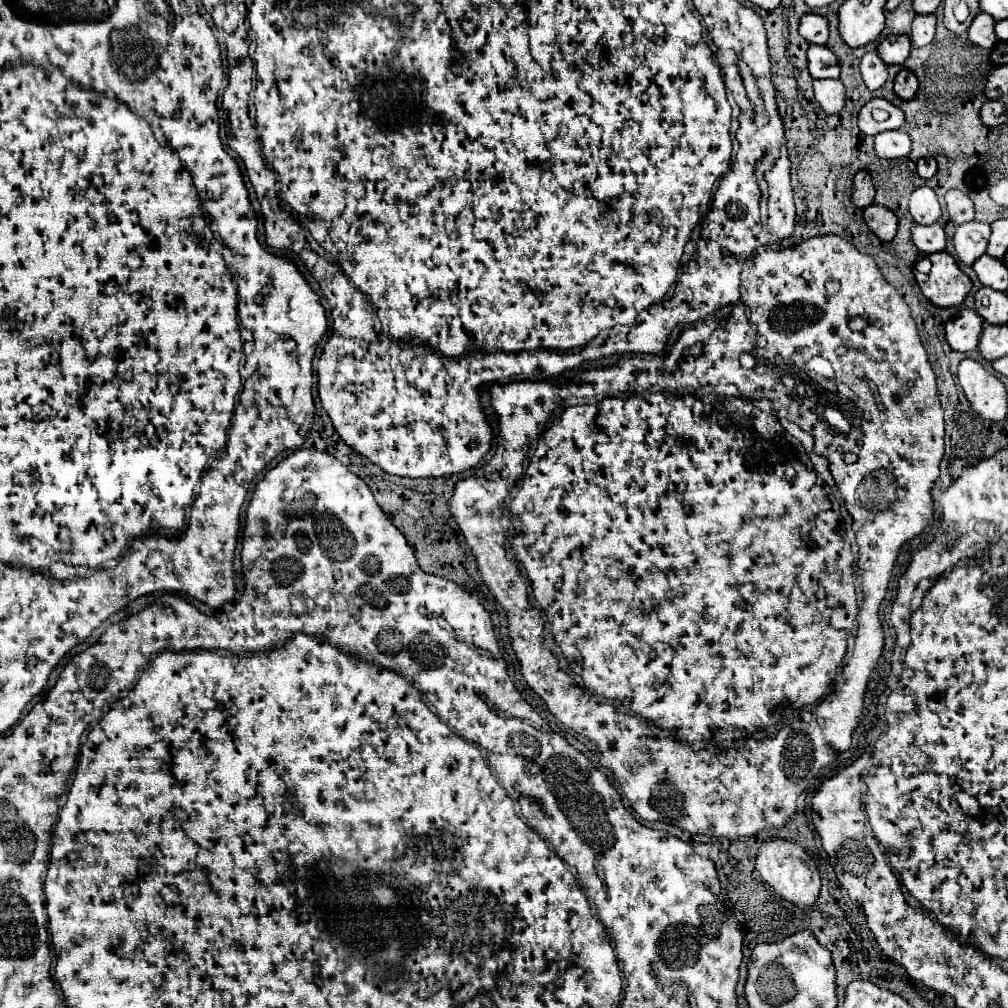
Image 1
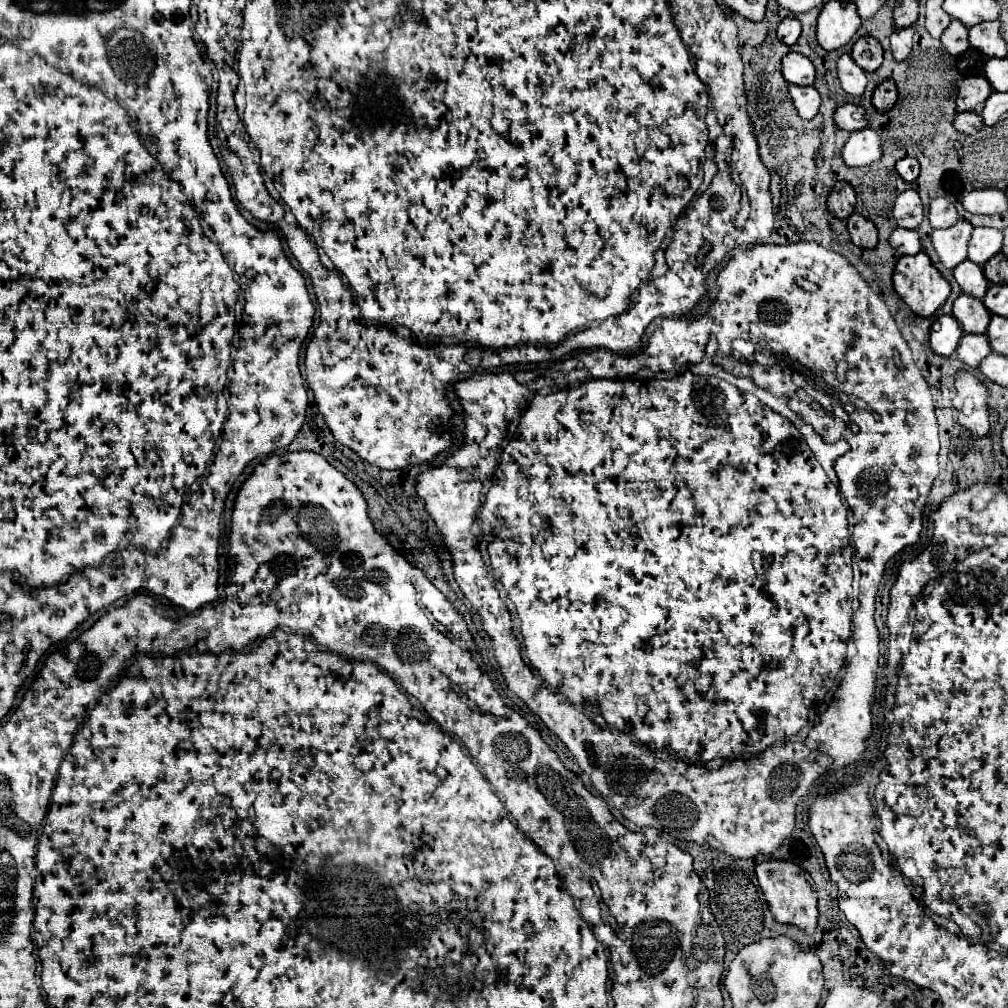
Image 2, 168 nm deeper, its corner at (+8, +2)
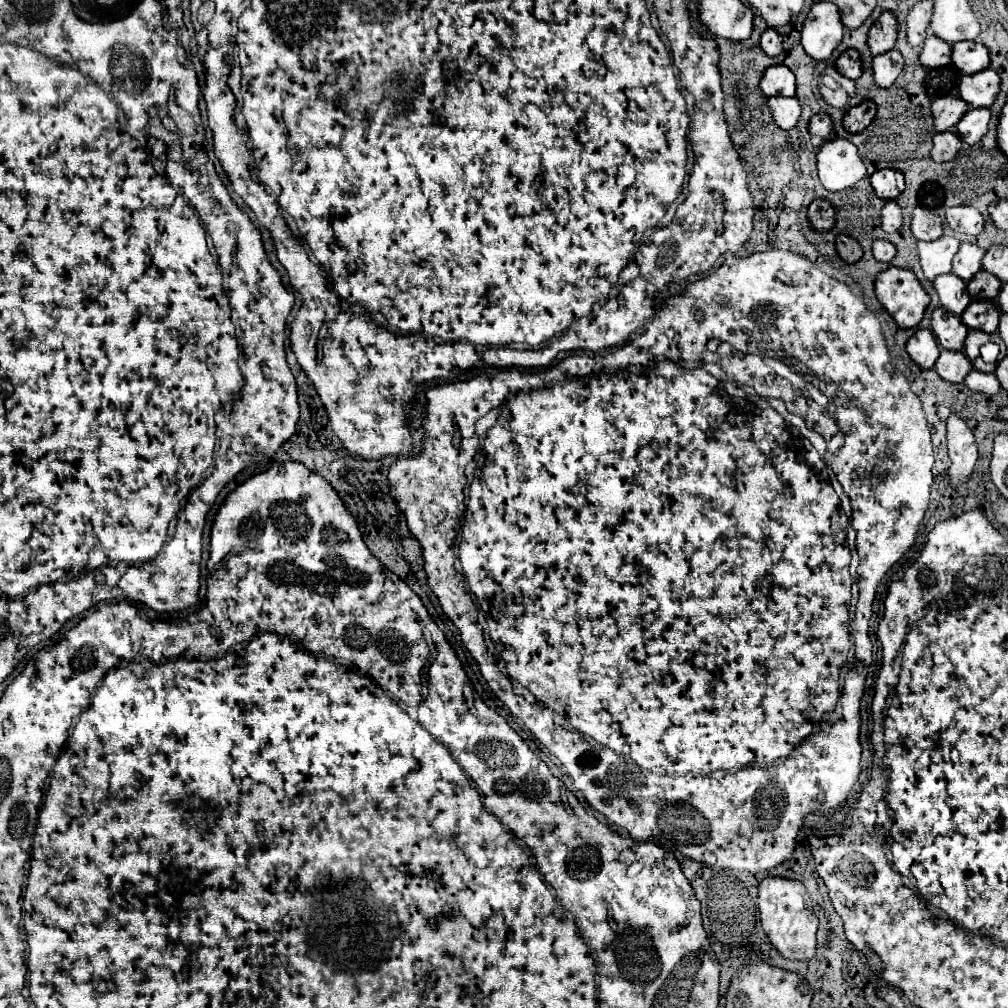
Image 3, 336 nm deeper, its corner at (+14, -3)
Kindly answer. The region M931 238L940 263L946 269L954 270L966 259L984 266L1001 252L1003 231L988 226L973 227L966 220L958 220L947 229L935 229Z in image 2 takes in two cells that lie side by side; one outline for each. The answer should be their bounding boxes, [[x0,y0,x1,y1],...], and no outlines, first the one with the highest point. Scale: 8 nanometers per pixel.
[[932,220,973,270],[967,226,1003,266]]

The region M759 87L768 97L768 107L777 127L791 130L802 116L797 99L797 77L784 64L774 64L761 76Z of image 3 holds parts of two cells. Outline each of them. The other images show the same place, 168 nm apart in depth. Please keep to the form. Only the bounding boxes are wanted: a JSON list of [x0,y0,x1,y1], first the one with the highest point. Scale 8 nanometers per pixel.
[[759,64,797,97],[768,95,802,130]]

